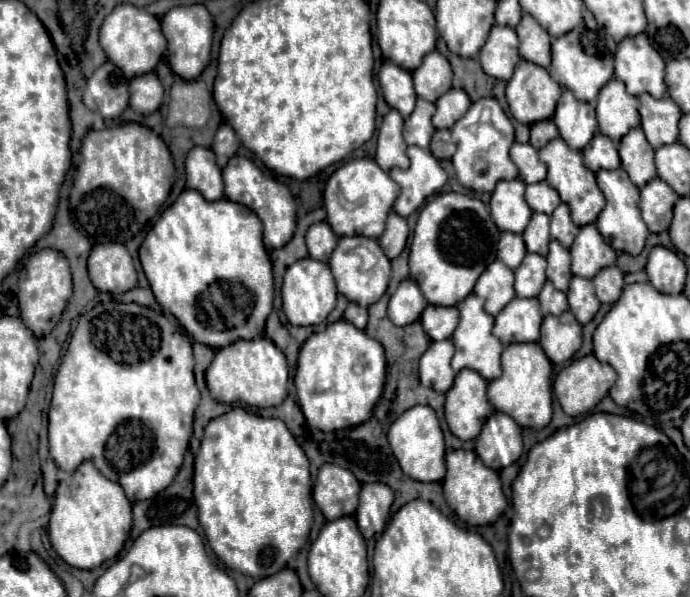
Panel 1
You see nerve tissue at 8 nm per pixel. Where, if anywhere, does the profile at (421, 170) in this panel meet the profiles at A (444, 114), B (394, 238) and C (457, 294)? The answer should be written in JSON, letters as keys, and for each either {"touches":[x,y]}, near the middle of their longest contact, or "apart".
{"A":"apart","B":{"touches":[399,214]},"C":{"touches":[428,200]}}

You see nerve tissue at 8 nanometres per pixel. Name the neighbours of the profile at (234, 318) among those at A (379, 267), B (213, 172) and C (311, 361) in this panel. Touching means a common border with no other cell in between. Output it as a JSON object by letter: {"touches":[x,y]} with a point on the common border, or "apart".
{"A":"apart","B":{"touches":[204,196]},"C":"apart"}

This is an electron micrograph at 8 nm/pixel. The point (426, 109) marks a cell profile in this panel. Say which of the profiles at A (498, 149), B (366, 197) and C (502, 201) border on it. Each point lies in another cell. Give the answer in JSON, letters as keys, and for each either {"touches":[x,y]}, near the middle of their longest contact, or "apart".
{"A":"apart","B":"apart","C":"apart"}

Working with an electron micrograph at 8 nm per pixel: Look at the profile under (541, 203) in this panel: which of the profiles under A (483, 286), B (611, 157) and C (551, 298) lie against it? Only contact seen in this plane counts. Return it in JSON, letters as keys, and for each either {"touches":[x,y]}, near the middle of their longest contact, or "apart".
{"A":"apart","B":"apart","C":"apart"}

